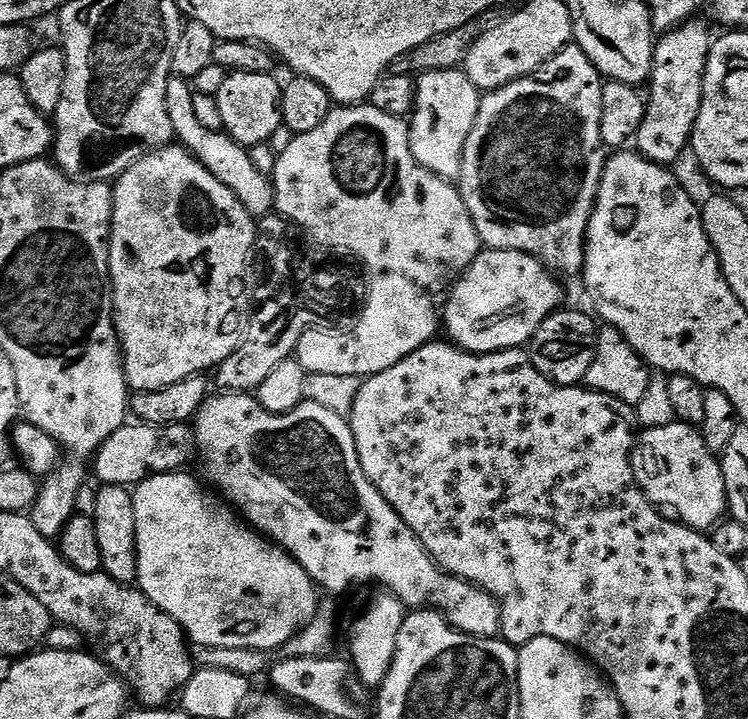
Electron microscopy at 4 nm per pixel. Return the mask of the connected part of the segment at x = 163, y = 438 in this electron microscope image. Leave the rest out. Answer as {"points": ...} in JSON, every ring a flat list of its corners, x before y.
{"points":[[126,422,96,451,96,476,101,485,119,484,135,486,147,476,157,476,167,472,187,469,188,459,194,456,194,432,188,424,174,426,154,426,139,422]]}

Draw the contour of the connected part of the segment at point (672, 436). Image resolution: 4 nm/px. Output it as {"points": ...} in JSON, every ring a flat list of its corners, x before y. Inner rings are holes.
{"points":[[675,422,643,429,639,433,638,443,632,449,632,472,651,504,667,510,679,523,685,524,695,532,711,533,729,511,723,466,717,453,711,452,701,438,699,427]]}

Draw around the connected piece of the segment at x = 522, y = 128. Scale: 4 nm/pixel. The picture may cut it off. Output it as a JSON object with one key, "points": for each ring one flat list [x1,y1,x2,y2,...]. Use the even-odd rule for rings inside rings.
{"points":[[573,42,531,76,481,95,478,118,474,118,474,130,464,147,458,187,484,248,525,252,561,277,583,273,588,223,606,159,602,142,604,85,594,62]]}

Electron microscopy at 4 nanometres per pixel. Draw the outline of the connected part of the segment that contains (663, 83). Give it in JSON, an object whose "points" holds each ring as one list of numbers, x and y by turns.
{"points":[[693,18,671,32,663,33,652,49,652,75,646,84,646,111,634,141,635,151,652,164,675,165,675,160,689,151,692,142,692,131,702,110,704,75,714,39,714,33,708,29,709,21,700,19]]}

